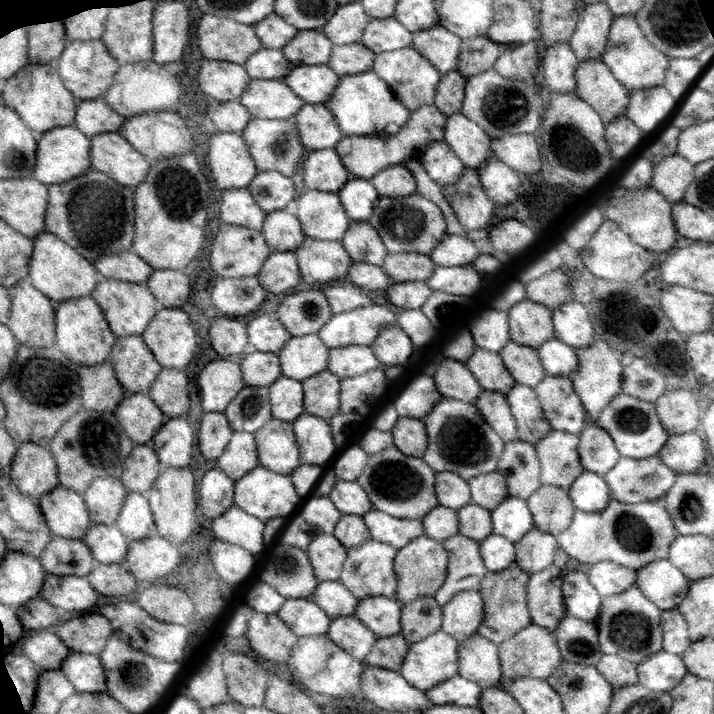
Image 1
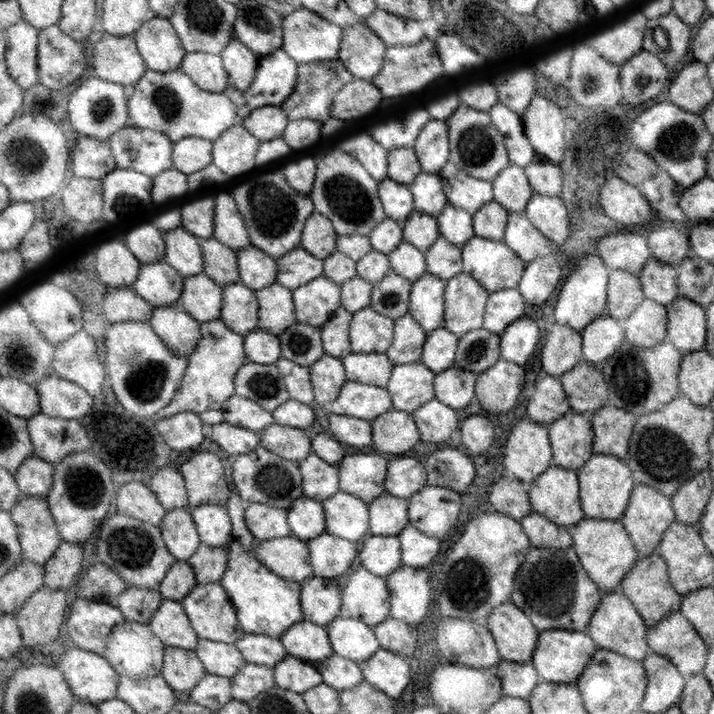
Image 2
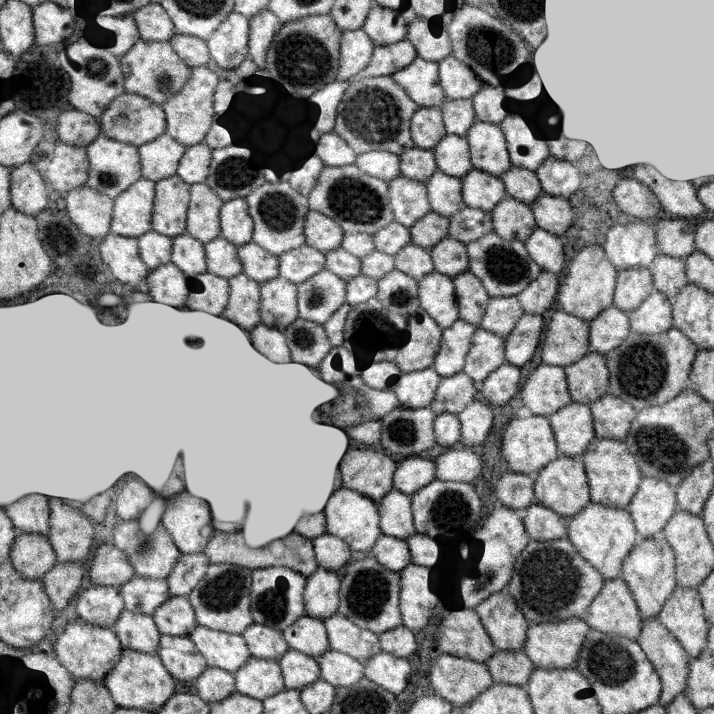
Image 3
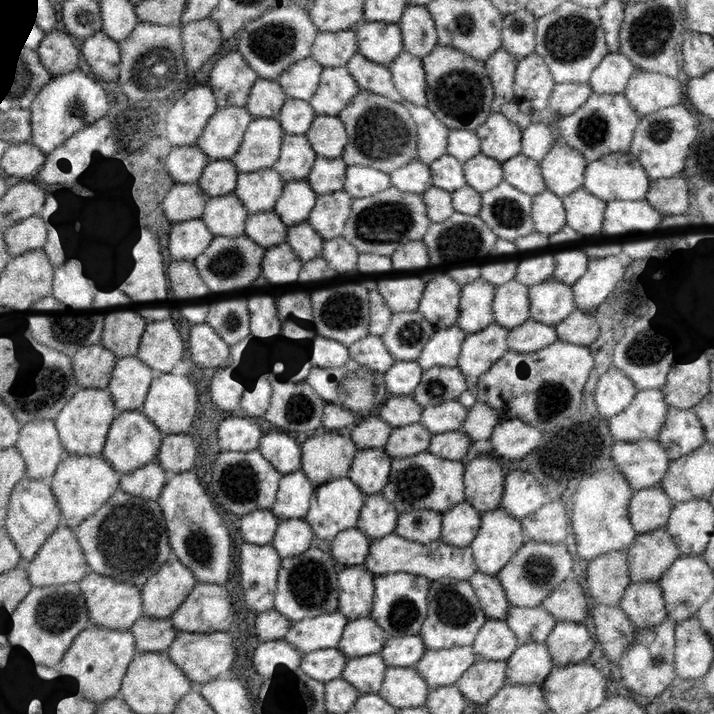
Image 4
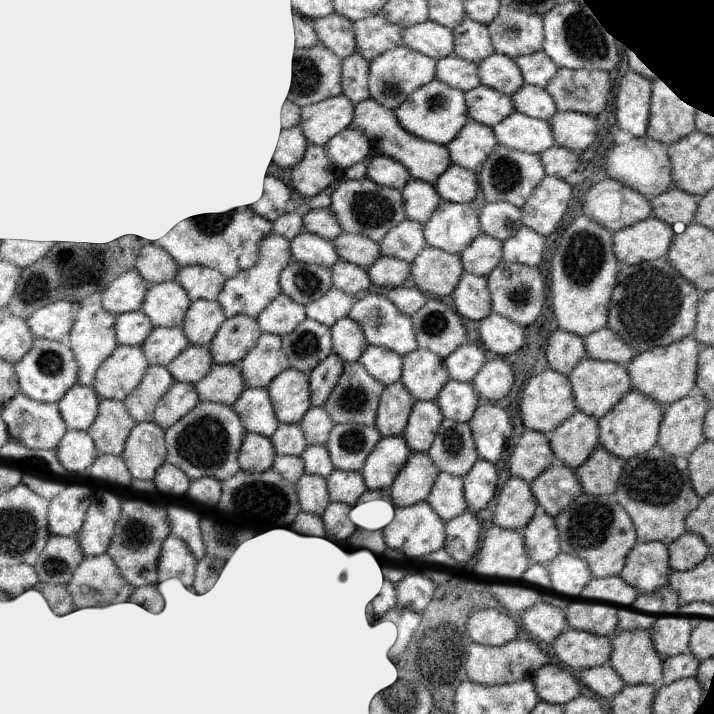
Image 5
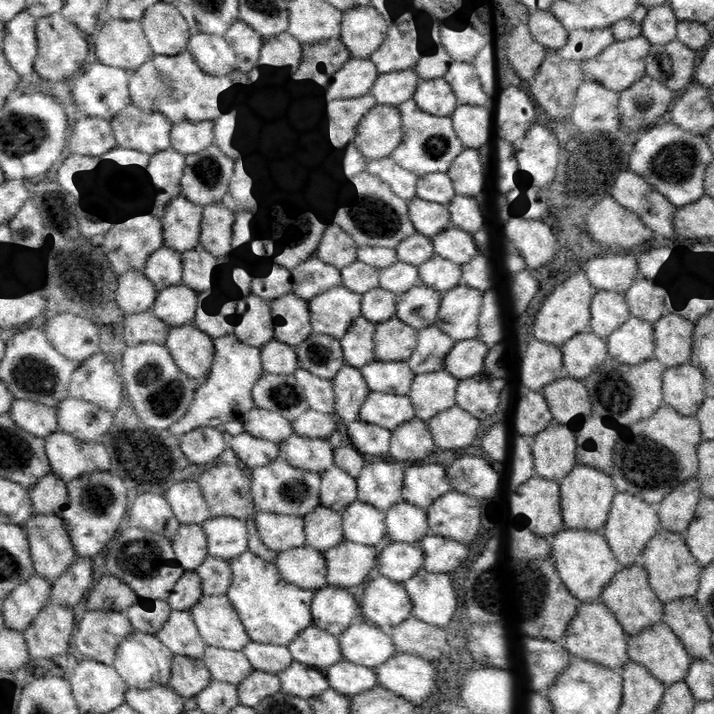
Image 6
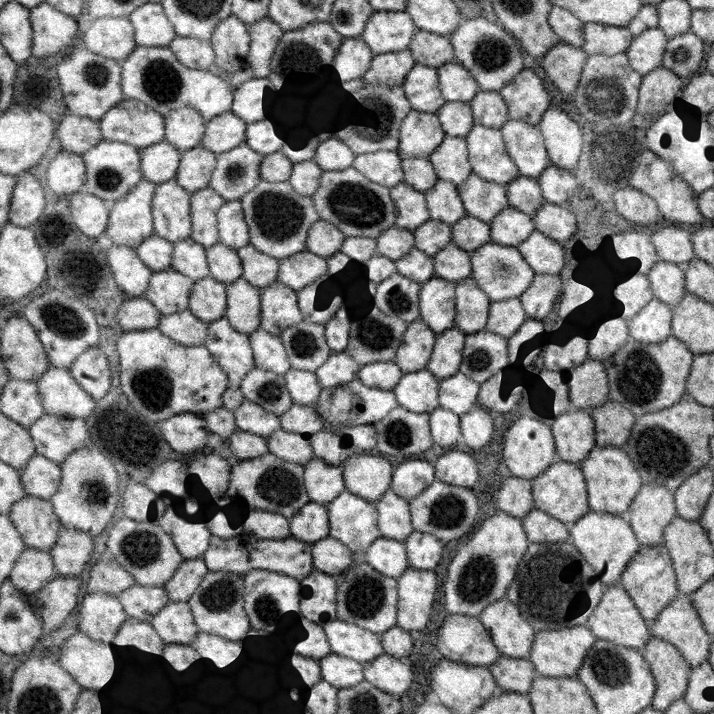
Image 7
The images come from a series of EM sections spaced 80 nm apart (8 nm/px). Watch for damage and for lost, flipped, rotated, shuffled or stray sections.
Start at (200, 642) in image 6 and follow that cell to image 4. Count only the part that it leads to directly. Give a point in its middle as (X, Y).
(493, 642)

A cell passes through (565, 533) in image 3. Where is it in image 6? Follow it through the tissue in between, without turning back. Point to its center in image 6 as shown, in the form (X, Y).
(520, 543)

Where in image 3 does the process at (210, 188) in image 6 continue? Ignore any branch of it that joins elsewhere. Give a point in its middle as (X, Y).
(195, 167)

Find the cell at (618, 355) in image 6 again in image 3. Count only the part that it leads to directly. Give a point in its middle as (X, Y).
(655, 317)

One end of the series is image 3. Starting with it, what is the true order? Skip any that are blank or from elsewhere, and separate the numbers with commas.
3, 4, 7, 5, 1, 2, 6

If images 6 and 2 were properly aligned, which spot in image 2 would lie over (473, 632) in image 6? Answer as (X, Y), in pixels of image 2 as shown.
(441, 629)

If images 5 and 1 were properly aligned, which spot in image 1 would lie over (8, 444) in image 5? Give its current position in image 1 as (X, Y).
(659, 509)

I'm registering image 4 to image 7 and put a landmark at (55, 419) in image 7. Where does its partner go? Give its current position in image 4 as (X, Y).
(643, 449)

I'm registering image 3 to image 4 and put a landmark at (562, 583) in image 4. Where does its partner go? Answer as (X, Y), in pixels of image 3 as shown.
(117, 555)

